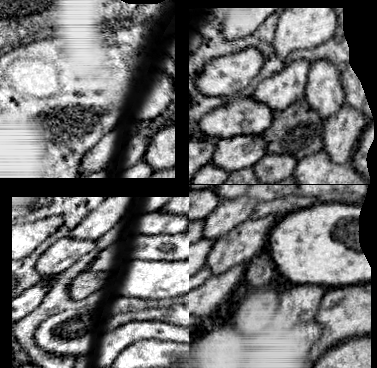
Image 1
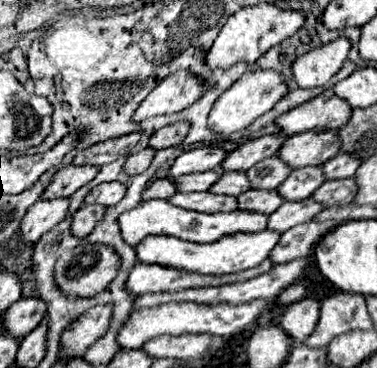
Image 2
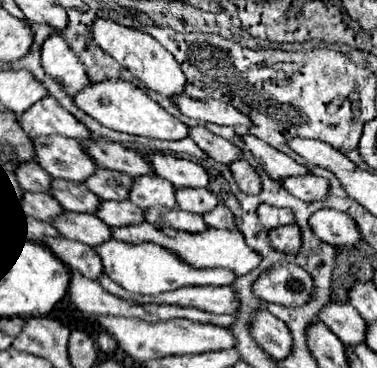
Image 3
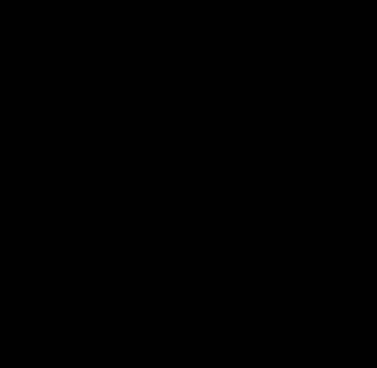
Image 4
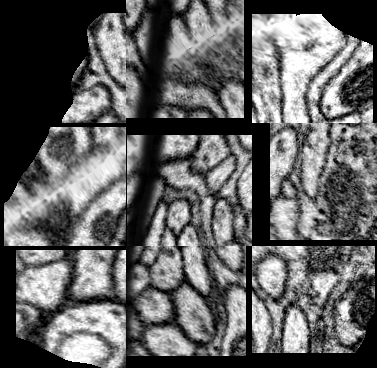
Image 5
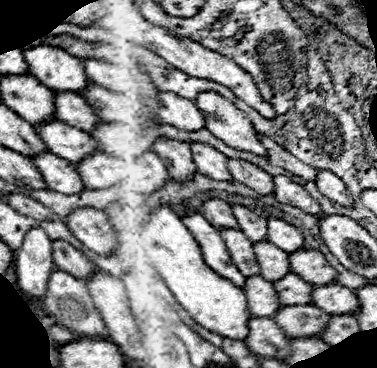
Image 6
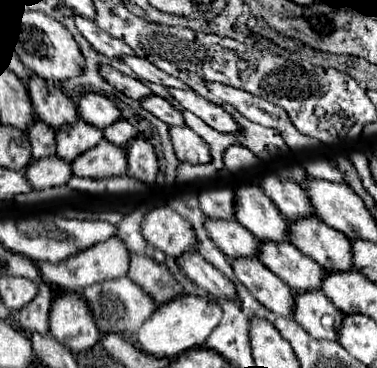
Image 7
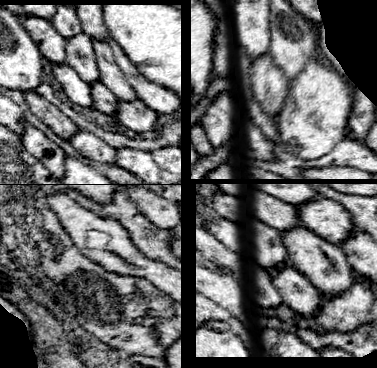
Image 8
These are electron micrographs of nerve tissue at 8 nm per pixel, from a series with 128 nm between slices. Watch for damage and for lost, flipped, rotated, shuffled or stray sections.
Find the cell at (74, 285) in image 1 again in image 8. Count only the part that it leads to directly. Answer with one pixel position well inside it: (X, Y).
(172, 163)

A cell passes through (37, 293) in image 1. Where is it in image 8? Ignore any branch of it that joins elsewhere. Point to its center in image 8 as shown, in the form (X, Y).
(165, 214)

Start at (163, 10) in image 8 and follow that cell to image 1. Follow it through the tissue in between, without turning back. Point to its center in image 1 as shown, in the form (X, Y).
(156, 280)

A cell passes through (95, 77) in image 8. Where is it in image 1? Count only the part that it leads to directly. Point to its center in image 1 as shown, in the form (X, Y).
(187, 201)

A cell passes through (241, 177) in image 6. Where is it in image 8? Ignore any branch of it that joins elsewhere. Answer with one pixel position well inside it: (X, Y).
(96, 148)

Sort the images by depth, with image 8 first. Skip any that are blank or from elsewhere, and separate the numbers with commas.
8, 7, 6, 5, 3, 2, 1

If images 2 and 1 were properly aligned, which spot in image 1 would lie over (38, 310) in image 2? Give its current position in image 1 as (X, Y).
(53, 354)

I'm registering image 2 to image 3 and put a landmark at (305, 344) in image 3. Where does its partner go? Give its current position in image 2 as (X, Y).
(84, 319)

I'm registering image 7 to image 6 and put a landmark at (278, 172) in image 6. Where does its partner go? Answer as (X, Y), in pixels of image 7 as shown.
(173, 99)

